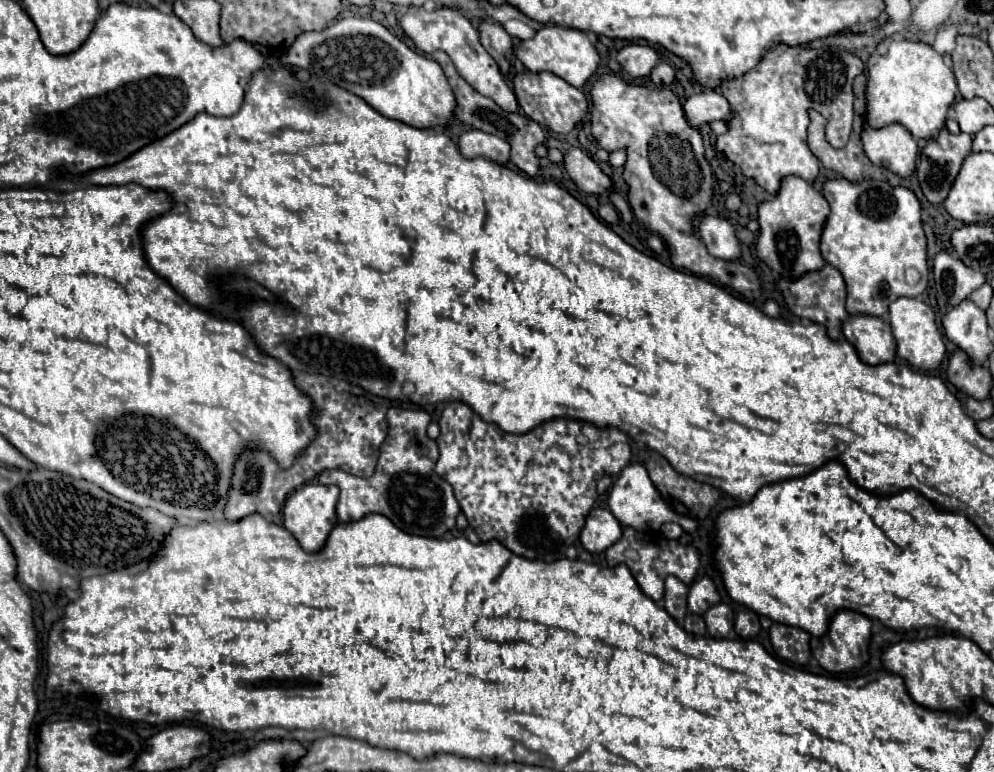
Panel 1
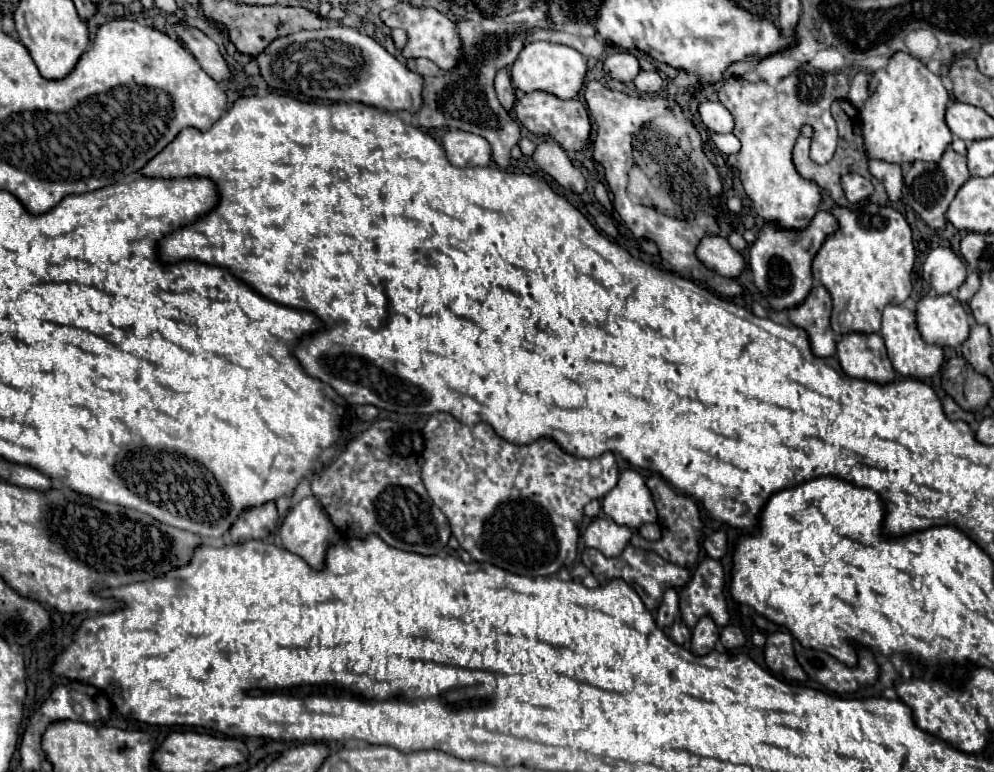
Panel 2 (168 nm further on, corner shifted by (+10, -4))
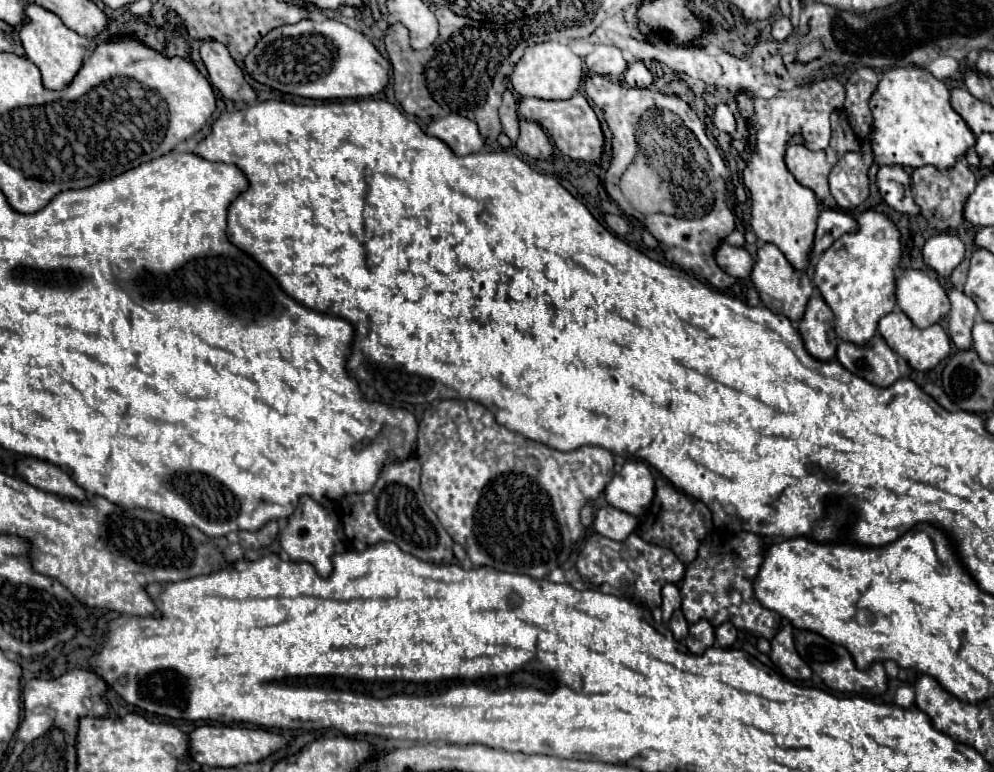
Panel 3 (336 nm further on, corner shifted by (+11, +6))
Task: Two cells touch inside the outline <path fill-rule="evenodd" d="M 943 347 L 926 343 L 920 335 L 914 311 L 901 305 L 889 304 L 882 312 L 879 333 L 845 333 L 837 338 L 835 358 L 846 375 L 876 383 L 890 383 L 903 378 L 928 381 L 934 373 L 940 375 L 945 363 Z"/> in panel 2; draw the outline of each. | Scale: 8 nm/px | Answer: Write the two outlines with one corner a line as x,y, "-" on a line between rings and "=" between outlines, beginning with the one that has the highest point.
889,304
882,312
882,323
879,335
884,338
888,358
897,371
898,377
928,381
934,373
940,375
945,363
943,347
926,343
920,335
914,311
909,311
901,305
=
853,332
839,336
835,358
844,373
855,379
880,384
899,379
879,333

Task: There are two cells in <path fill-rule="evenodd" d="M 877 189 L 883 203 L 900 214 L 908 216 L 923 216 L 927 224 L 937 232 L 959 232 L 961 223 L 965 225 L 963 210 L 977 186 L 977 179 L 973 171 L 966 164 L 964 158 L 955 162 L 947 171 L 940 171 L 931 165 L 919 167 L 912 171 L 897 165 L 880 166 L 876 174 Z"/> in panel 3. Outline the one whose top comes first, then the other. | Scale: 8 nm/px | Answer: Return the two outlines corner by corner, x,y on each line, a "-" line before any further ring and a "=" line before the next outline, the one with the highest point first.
964,158
959,159
947,171
940,171
936,167
927,165
914,169
910,173
912,196
920,208
920,216
923,216
927,224
937,232
959,232
960,230
957,229
961,227
961,223
965,225
963,210
967,198
970,197
970,193
973,193
978,183
973,171
966,164
966,160
=
880,166
876,186
886,206
903,215
920,216
920,208
912,196
910,176
911,173
900,166

